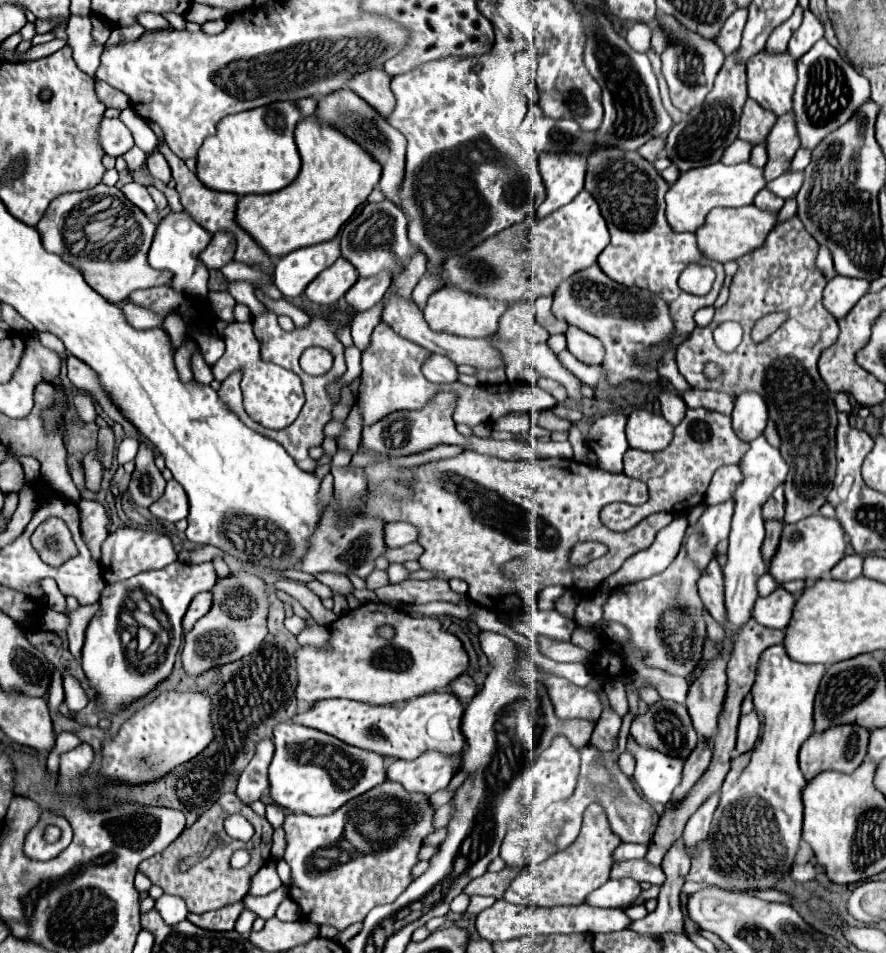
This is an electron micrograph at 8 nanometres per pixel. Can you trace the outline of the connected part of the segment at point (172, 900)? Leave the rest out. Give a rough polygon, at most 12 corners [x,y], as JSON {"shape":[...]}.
{"shape":[[171,894],[155,902],[167,924],[177,924],[189,914],[185,900]]}

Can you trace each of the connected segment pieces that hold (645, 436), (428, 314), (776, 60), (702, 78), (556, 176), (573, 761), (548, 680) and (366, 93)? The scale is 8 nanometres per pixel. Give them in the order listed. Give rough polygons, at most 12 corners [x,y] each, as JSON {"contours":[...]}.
{"contours":[[[633,410],[627,420],[631,448],[663,450],[673,426],[663,416]],[[445,286],[423,314],[433,330],[467,338],[497,332],[503,302]],[[761,52],[749,96],[777,118],[793,112],[795,60]],[[707,38],[675,40],[663,76],[683,114],[703,104],[725,62]],[[541,154],[547,218],[581,190],[587,156]],[[555,736],[533,764],[539,808],[567,800],[579,750]],[[543,672],[559,718],[599,720],[603,702]],[[381,68],[345,86],[387,120],[395,110],[391,76]]]}

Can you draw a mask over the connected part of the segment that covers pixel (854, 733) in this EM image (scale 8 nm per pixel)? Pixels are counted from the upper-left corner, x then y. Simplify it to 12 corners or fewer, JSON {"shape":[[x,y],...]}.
{"shape":[[839,724],[811,734],[799,752],[807,780],[853,772],[867,756],[869,730]]}

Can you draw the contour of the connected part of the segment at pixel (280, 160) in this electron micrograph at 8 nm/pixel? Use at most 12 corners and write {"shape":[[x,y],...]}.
{"shape":[[295,102],[231,114],[197,156],[221,192],[289,186]]}

